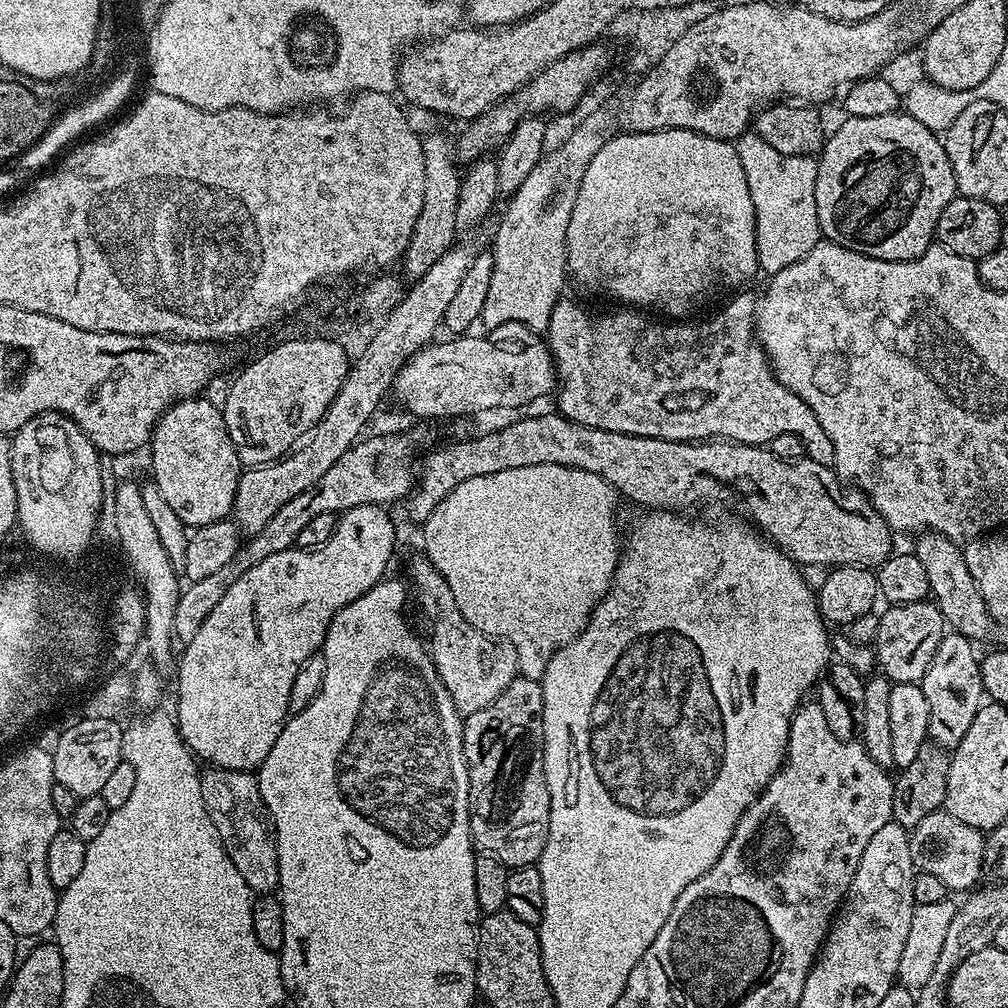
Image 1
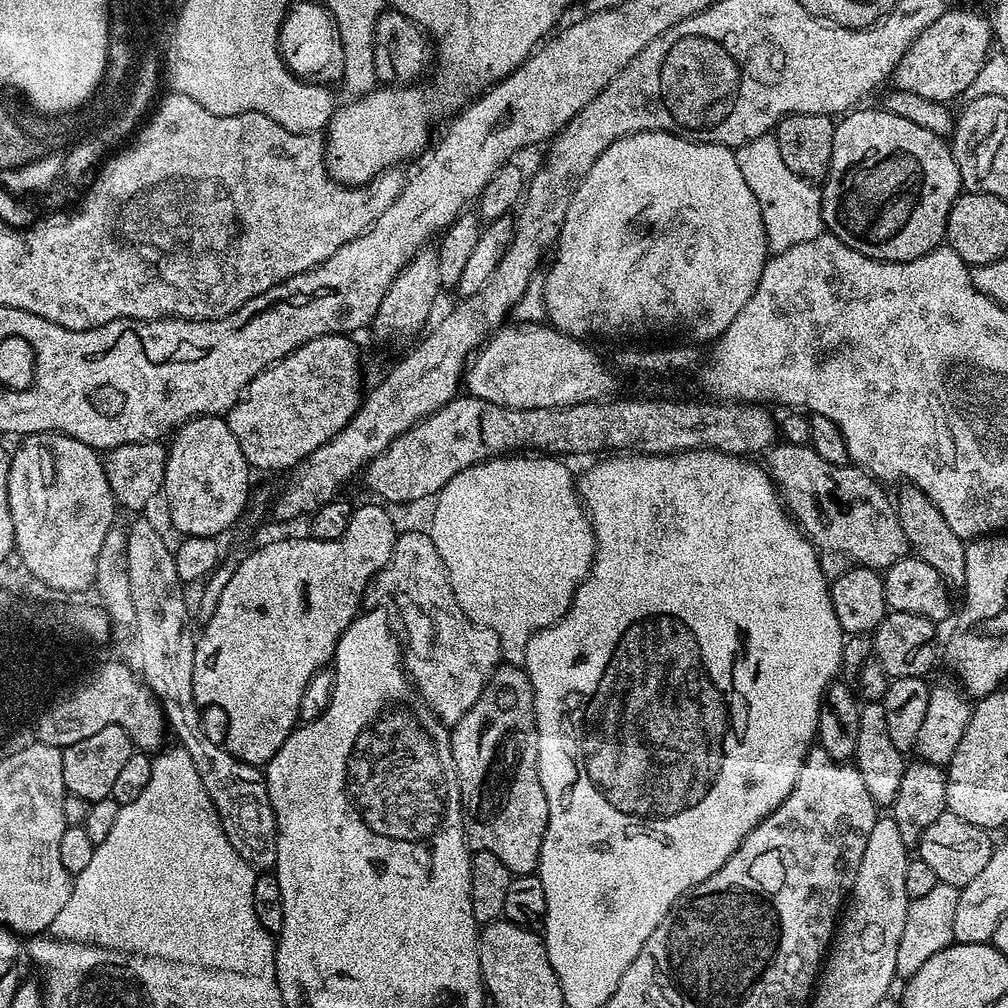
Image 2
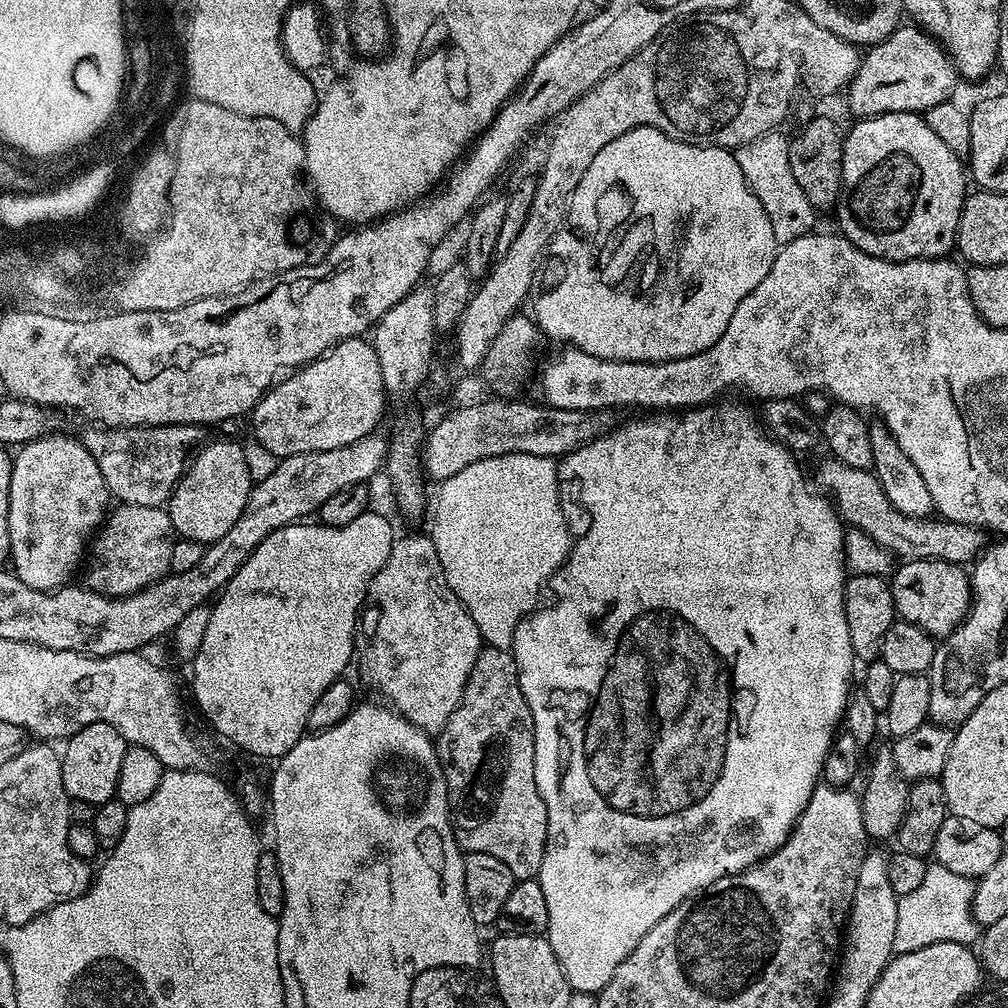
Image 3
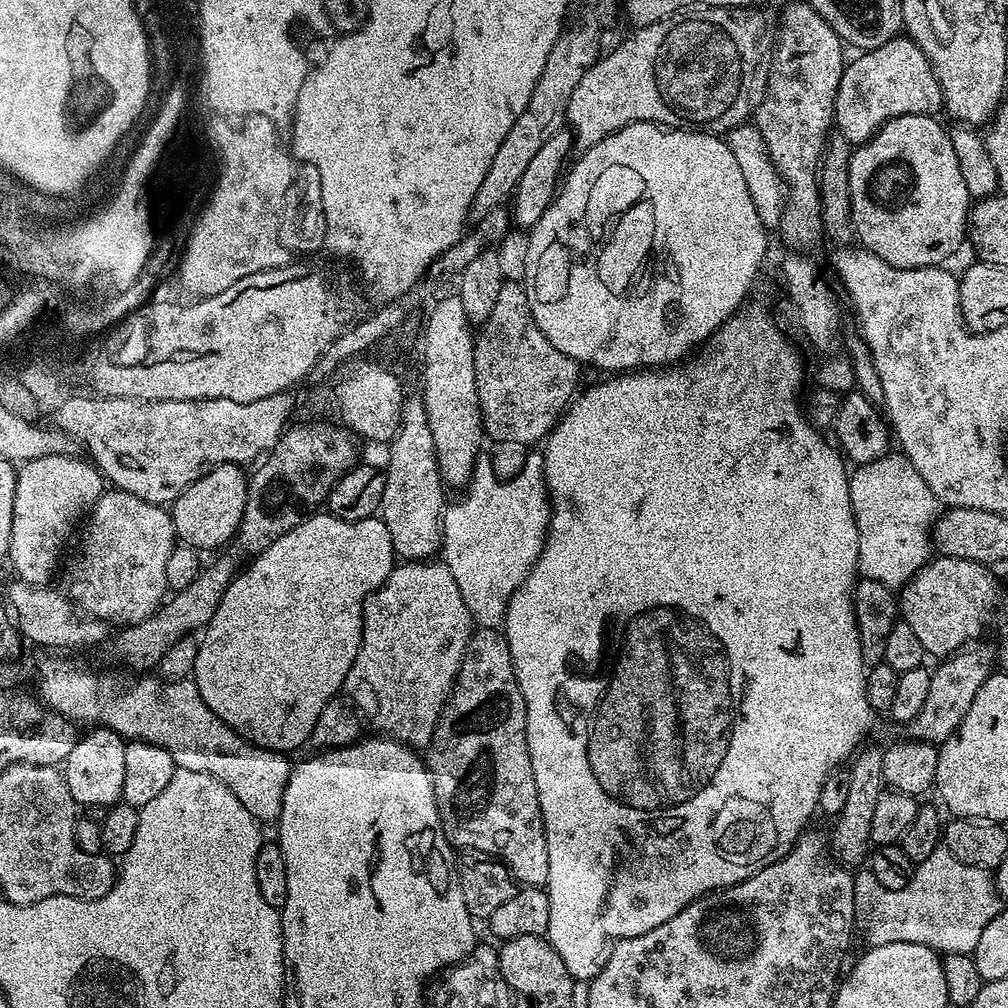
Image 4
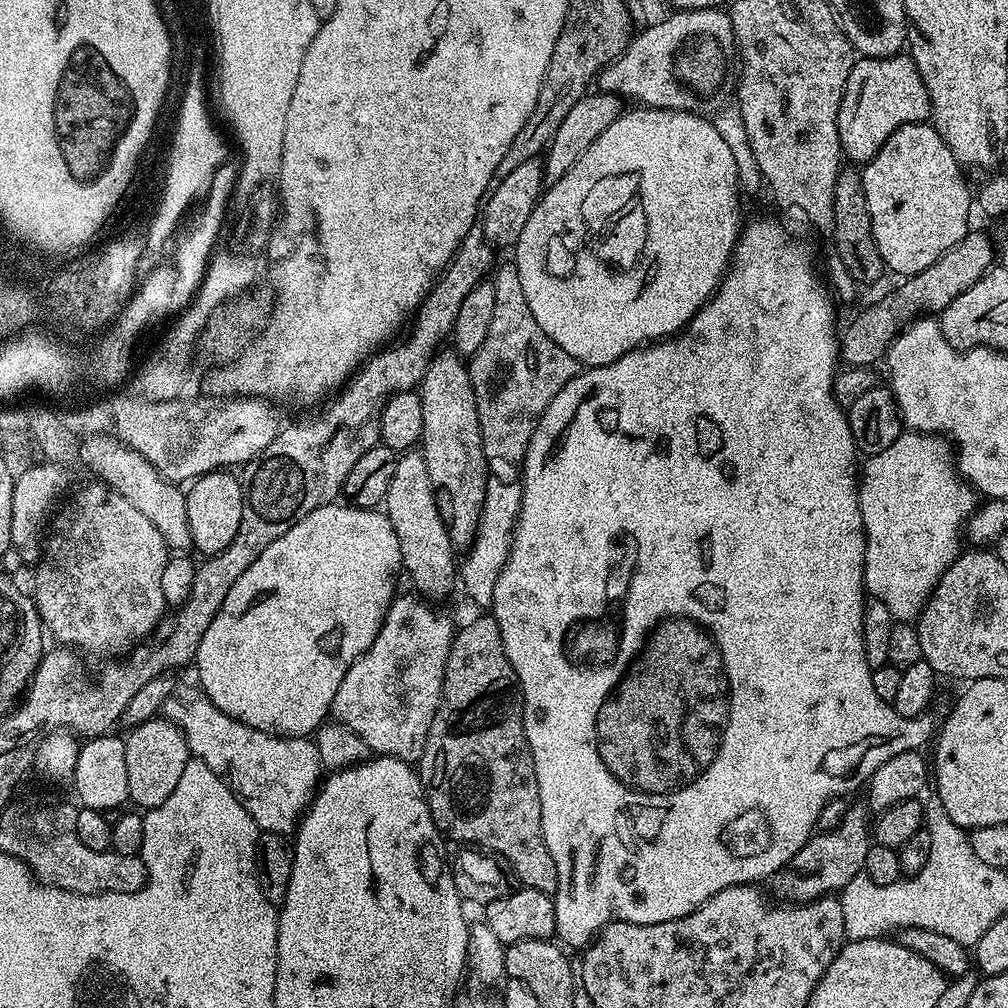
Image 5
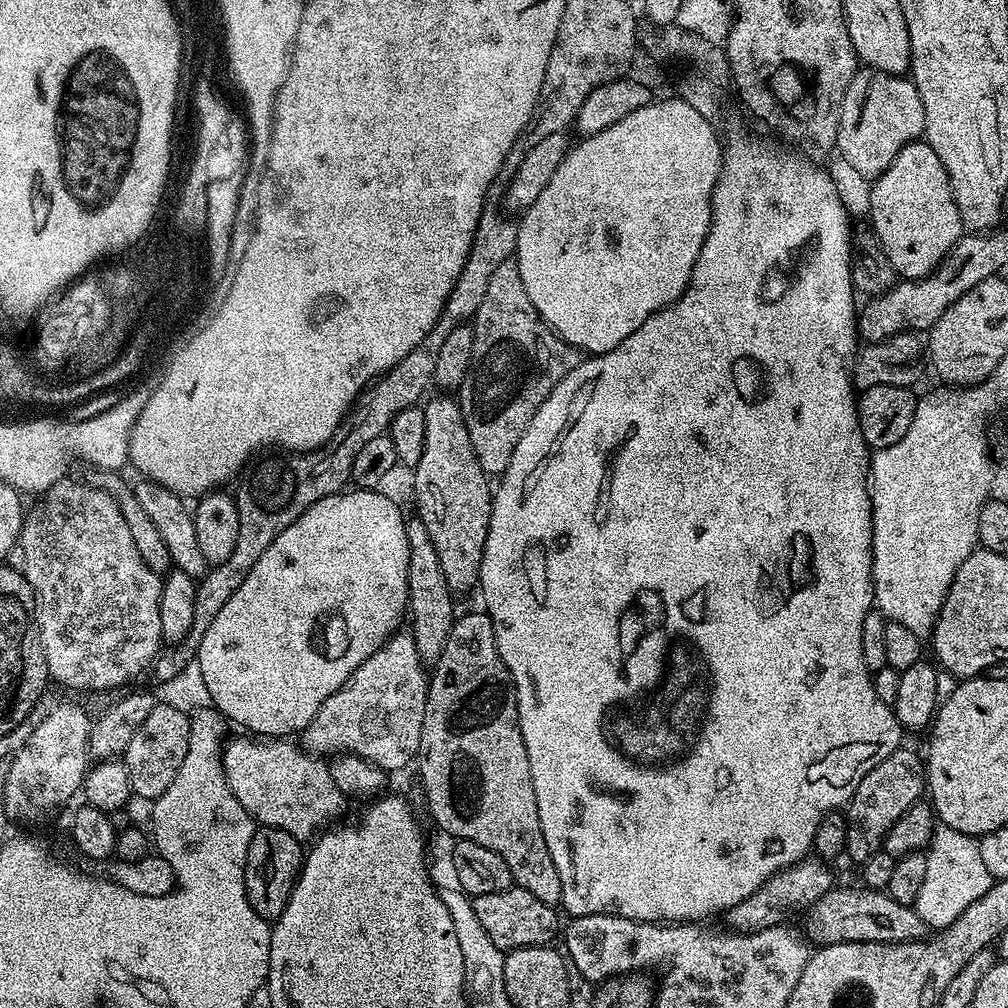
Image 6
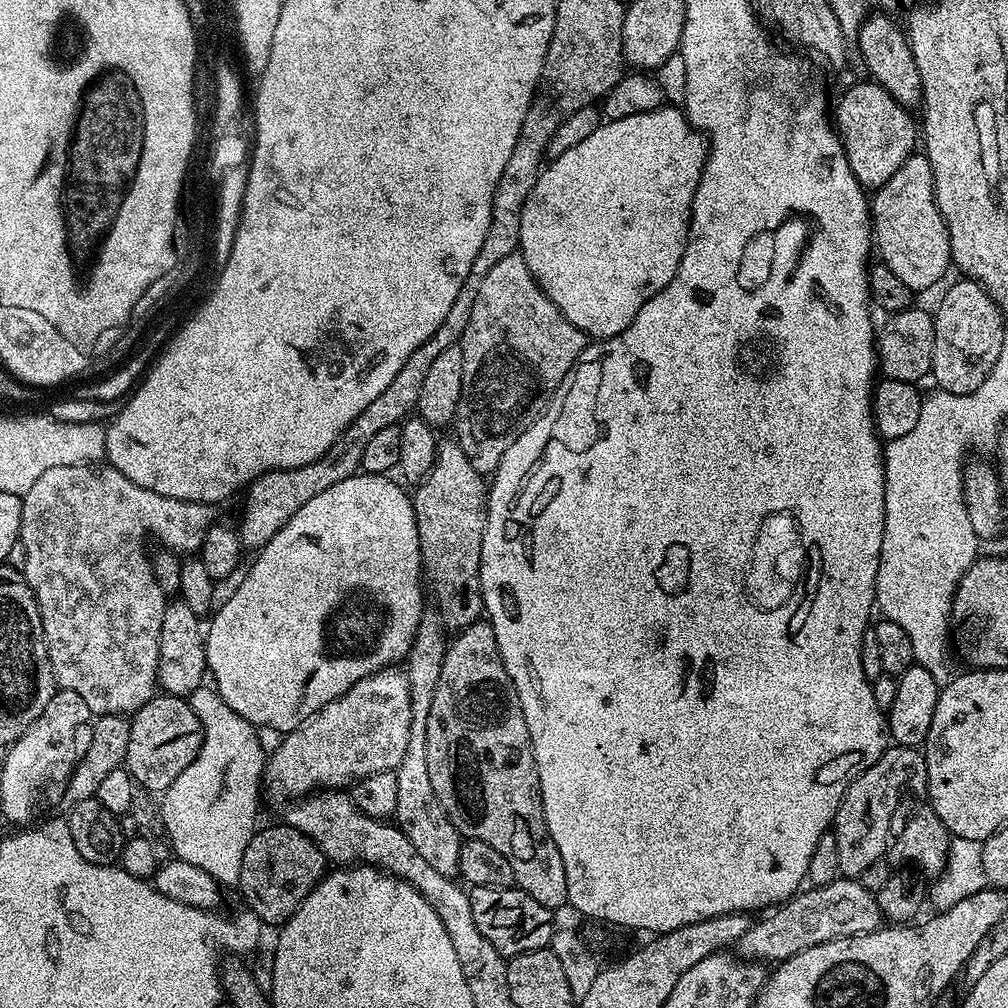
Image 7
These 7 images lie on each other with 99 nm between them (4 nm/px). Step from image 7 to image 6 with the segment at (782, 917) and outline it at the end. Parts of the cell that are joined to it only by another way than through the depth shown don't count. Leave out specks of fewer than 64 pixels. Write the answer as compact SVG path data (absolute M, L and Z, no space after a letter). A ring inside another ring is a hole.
M860 886L833 887L831 892L812 904L803 920L807 939L812 942L817 940L815 943L820 946L846 942L905 944L911 940L923 940L930 932L928 923L918 915L913 905L894 902L887 891Z

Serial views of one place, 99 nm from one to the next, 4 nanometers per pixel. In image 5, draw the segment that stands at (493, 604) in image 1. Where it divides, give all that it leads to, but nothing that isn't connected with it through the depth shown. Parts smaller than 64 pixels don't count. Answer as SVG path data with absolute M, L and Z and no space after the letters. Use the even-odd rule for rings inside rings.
M489 479L482 514L478 522L476 537L468 545L458 564L458 580L468 591L468 596L476 604L491 605L494 582L506 562L512 548L512 529L516 527L516 516L520 512L520 484L507 484L504 480Z

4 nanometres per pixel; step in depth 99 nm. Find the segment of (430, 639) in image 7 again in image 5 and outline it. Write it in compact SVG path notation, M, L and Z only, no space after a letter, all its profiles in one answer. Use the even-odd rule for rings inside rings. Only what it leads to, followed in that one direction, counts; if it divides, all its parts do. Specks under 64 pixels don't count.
M409 450L397 459L382 508L390 526L394 526L394 534L398 534L400 562L416 587L413 589L429 602L446 599L458 584L458 556L442 522L436 495L430 486L430 474L426 474L426 462L419 451Z

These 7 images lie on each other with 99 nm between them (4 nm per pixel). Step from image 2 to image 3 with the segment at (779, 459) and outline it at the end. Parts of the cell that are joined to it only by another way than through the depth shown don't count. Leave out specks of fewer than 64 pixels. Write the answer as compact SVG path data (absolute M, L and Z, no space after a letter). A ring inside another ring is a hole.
M828 458L817 470L816 480L815 483L820 483L819 487L830 497L845 525L851 526L855 531L865 532L874 543L885 548L893 557L901 556L901 561L941 560L968 566L986 547L986 532L983 528L966 526L943 518L923 519L900 513L883 493L876 473L867 468L846 466L835 458Z

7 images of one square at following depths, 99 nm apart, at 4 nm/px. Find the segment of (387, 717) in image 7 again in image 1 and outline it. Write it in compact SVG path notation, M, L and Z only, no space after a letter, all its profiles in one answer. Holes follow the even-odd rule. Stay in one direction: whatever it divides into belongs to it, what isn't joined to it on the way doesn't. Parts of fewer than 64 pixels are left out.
M417 554L409 562L406 580L414 593L414 604L416 600L416 612L420 615L420 624L426 631L432 632L432 644L430 640L432 661L446 690L450 690L450 698L454 702L454 706L461 714L477 712L490 707L494 698L498 698L498 694L502 694L502 690L506 690L506 686L510 686L510 682L518 675L514 646L508 640L493 639L482 630L470 626L470 622L466 622L466 618L462 618L462 610L458 610L458 602L454 602L454 593L450 590L450 586L446 586L446 578L442 578L442 574L438 572L427 556Z

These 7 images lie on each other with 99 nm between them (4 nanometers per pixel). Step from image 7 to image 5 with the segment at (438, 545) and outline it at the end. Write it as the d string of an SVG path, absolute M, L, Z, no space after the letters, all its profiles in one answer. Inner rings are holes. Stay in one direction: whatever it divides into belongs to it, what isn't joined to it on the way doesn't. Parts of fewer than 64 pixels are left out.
M441 351L433 356L418 391L422 402L422 455L426 474L430 474L430 486L436 495L442 522L450 534L450 542L464 550L476 537L490 479L468 364L455 351Z

